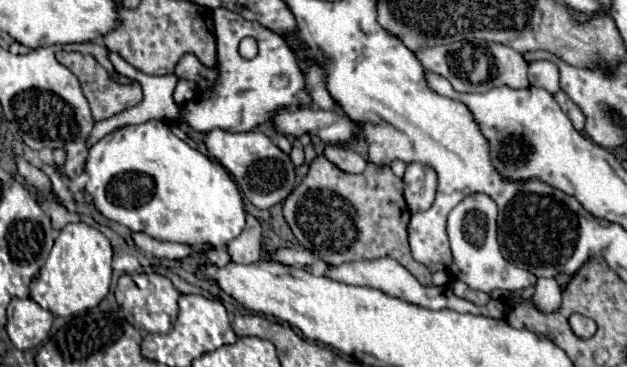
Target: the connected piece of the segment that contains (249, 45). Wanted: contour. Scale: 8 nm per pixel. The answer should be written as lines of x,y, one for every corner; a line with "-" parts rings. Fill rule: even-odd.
244,38
244,40
240,42
238,52
240,52
242,58
254,58
254,56
258,54
258,44
256,44
256,40
254,40
254,38

